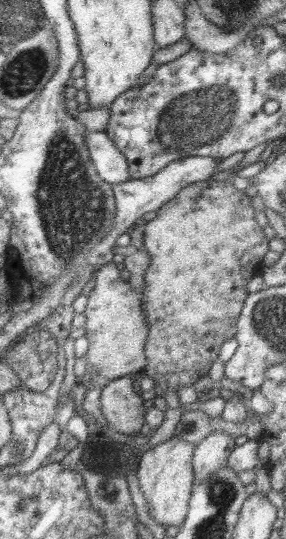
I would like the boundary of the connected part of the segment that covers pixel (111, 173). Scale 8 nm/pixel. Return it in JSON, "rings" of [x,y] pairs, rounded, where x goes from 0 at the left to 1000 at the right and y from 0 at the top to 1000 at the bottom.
{"rings":[[[308,243],[297,269],[343,323],[388,343],[458,330],[444,293],[364,243]]]}

